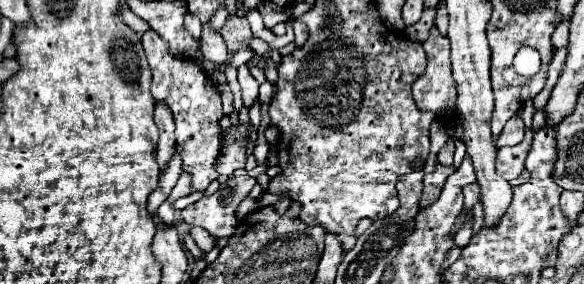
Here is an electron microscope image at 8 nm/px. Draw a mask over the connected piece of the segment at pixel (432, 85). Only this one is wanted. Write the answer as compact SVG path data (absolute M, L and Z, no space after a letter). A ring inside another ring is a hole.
M436 26L430 30L430 38L424 42L428 56L426 72L412 84L414 102L422 112L452 114L456 106L456 82L450 72L450 42Z

